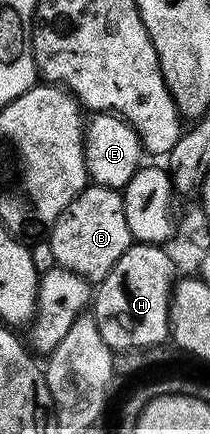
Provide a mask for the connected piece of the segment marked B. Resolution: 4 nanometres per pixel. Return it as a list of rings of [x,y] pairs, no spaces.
[[[89,183],[87,188],[76,195],[74,202],[70,202],[70,206],[58,214],[58,222],[54,222],[46,239],[50,250],[54,250],[54,258],[59,267],[89,282],[102,281],[134,243],[132,231],[126,222],[123,195],[117,189]]]

